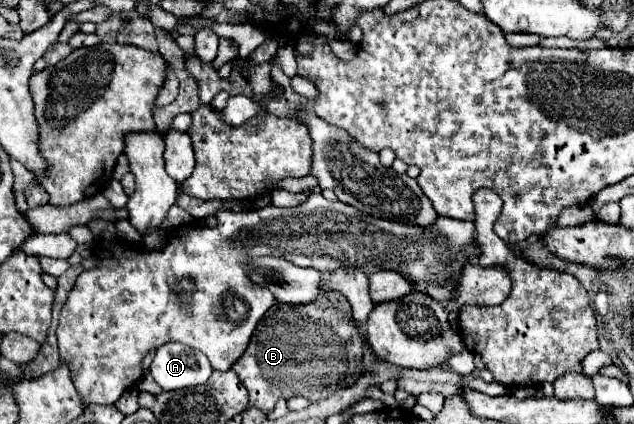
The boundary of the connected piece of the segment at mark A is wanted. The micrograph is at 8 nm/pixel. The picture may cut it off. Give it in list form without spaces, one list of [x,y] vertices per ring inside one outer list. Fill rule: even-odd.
[[[166,343],[156,349],[148,373],[164,391],[176,391],[208,383],[212,367],[204,353],[182,343]]]

